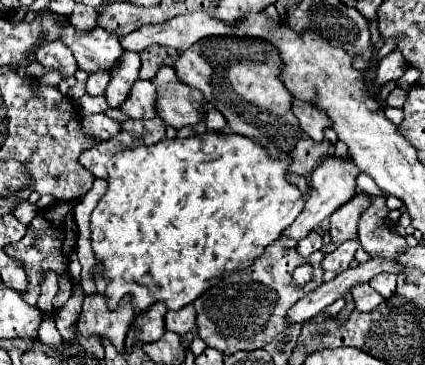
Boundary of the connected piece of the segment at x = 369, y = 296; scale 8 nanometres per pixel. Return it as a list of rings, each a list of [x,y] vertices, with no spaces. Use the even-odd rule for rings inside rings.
[[[364,283],[364,285],[354,285],[354,287],[350,289],[350,293],[352,293],[352,297],[354,297],[356,309],[358,309],[358,311],[364,311],[364,313],[368,313],[370,309],[376,309],[376,305],[380,305],[380,301],[384,299],[384,297],[380,297],[380,293],[376,293],[368,283]]]

